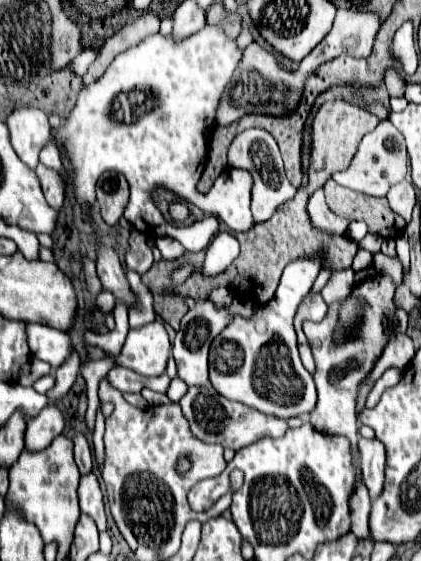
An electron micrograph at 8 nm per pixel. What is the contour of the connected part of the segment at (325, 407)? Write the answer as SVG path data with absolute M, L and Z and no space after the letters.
M374 275L372 279L360 283L352 291L352 297L364 299L366 307L364 307L364 317L362 317L358 331L352 337L348 337L342 345L336 345L334 339L332 339L334 329L338 327L340 303L330 305L324 321L320 321L320 323L306 321L304 323L304 333L308 337L308 343L312 347L312 355L314 355L314 361L316 361L314 383L316 383L316 389L318 389L318 403L316 403L314 411L310 413L310 423L320 433L348 437L348 441L352 445L352 457L356 461L356 489L354 489L352 499L350 499L350 511L352 511L352 533L358 539L370 537L368 515L370 515L372 501L368 497L368 489L362 481L362 473L360 473L360 459L358 459L358 445L356 445L358 443L358 427L360 427L358 419L356 419L356 393L358 393L358 387L364 381L364 377L370 373L370 369L374 367L374 363L382 355L390 335L394 333L392 331L394 291L396 291L396 285L386 275Z

